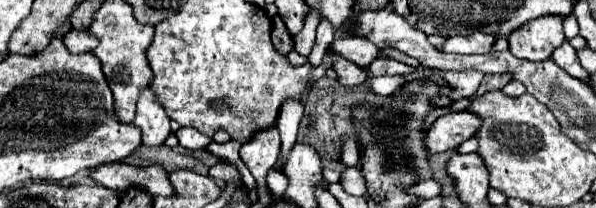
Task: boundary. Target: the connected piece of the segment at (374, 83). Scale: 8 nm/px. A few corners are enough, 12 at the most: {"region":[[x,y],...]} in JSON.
{"region":[[371,77],[375,95],[391,95],[405,81],[399,77]]}

